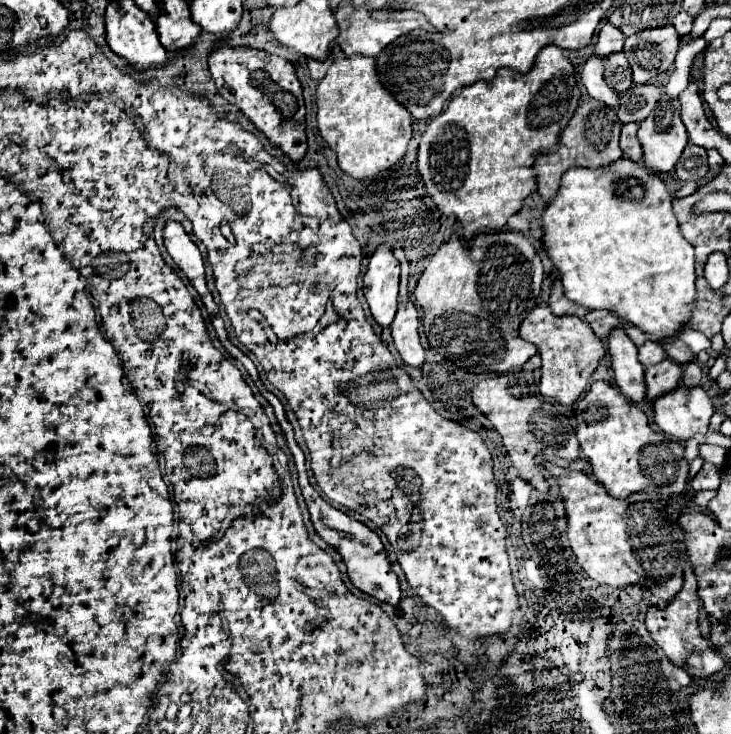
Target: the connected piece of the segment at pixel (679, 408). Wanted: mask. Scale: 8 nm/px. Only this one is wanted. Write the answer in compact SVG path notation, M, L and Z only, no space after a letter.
M685 387L663 393L653 401L653 421L677 441L687 441L695 433L709 431L709 419L715 411L713 399L703 387Z

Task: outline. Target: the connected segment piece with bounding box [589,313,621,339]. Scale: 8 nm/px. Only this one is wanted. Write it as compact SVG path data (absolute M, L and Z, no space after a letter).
M607 315L607 317L603 317L603 319L597 319L597 321L593 321L593 323L589 323L591 325L591 329L593 329L593 333L599 337L599 339L605 339L607 335L609 335L609 331L611 329L615 329L615 327L619 327L621 323L619 323L619 319L615 317L615 315Z

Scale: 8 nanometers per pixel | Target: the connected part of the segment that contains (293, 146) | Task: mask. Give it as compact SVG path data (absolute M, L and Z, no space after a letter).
M219 47L209 55L209 71L221 97L237 105L267 139L285 151L291 161L303 159L307 151L305 135L305 99L303 87L289 59L253 49L253 47Z

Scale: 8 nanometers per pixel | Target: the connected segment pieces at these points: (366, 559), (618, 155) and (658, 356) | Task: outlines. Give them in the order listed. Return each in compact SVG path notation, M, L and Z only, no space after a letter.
M213 325L213 327L215 327L215 331L217 331L217 339L221 341L221 345L227 349L227 353L229 353L231 357L235 357L237 361L243 363L243 367L247 369L247 373L249 373L251 379L255 381L255 385L257 385L257 389L259 389L261 395L268 401L271 407L273 407L277 423L281 425L281 431L285 433L287 447L289 447L289 451L291 451L293 459L295 459L295 467L297 467L297 473L299 473L299 485L301 485L301 491L303 491L303 497L305 497L305 503L307 503L307 509L309 509L311 523L313 523L315 531L321 535L321 539L323 539L325 543L329 543L335 551L339 551L339 555L343 557L343 561L345 561L345 565L347 565L347 575L349 575L349 579L351 579L351 583L353 583L359 591L363 591L363 593L367 593L367 595L371 595L371 597L377 597L377 599L383 601L383 603L397 605L399 599L401 599L401 589L399 589L397 575L391 571L391 565L389 565L389 561L387 561L387 555L385 555L385 549L383 549L381 539L379 539L377 533L373 533L367 525L363 525L363 523L359 523L357 519L345 515L343 511L331 507L331 505L309 485L309 477L307 477L307 469L305 469L305 455L303 455L303 451L299 449L299 445L297 445L295 437L293 437L293 427L291 427L291 423L287 421L283 404L273 393L263 387L263 383L261 383L261 379L259 379L259 373L257 373L257 369L255 369L255 365L253 365L253 361L251 361L243 351L239 351L239 349L227 339L225 327L223 327L223 325Z
M593 99L585 101L583 105L579 105L575 115L567 123L565 131L561 133L559 149L555 153L537 157L537 161L535 161L537 185L539 185L537 193L541 195L543 203L553 201L553 197L557 195L557 189L561 185L563 173L569 171L571 167L599 169L599 167L611 165L613 161L623 159L623 153L621 153L621 147L619 147L619 133L621 133L621 125L617 125L615 109L609 109L605 103L593 101Z
M645 341L641 347L639 347L639 361L649 367L649 365L655 365L659 361L665 359L665 351L659 343L653 343L653 341Z

